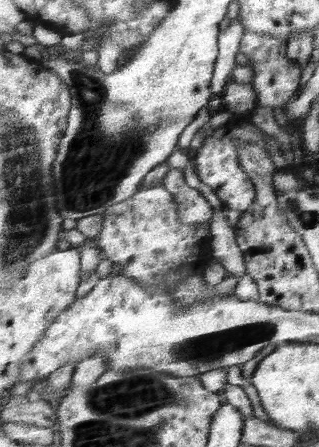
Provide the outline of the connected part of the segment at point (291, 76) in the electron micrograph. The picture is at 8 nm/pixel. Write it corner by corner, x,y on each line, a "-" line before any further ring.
246,32
241,46
241,52
249,58
250,66
257,71
255,76
255,89
259,92
259,106
271,108
285,108
284,104
295,96
295,92
301,88
301,74
303,68
295,60
289,58
289,40
275,38
269,34
259,32

